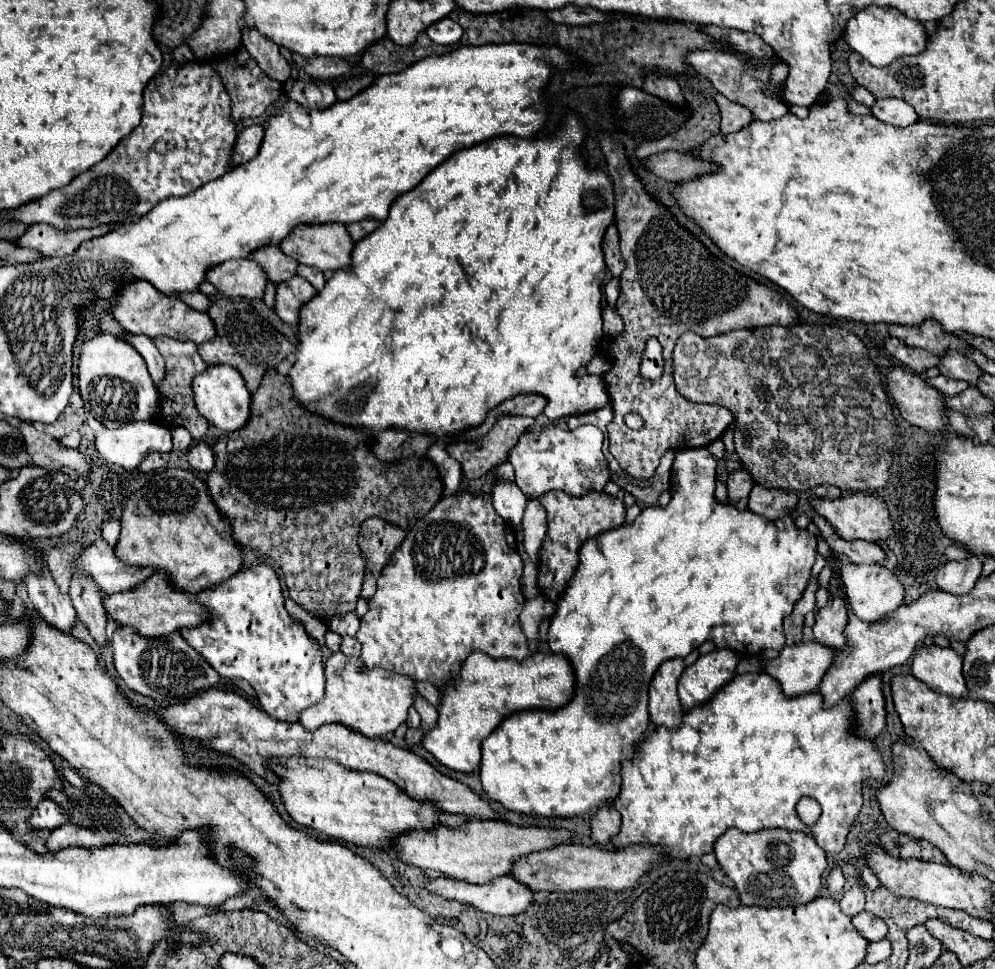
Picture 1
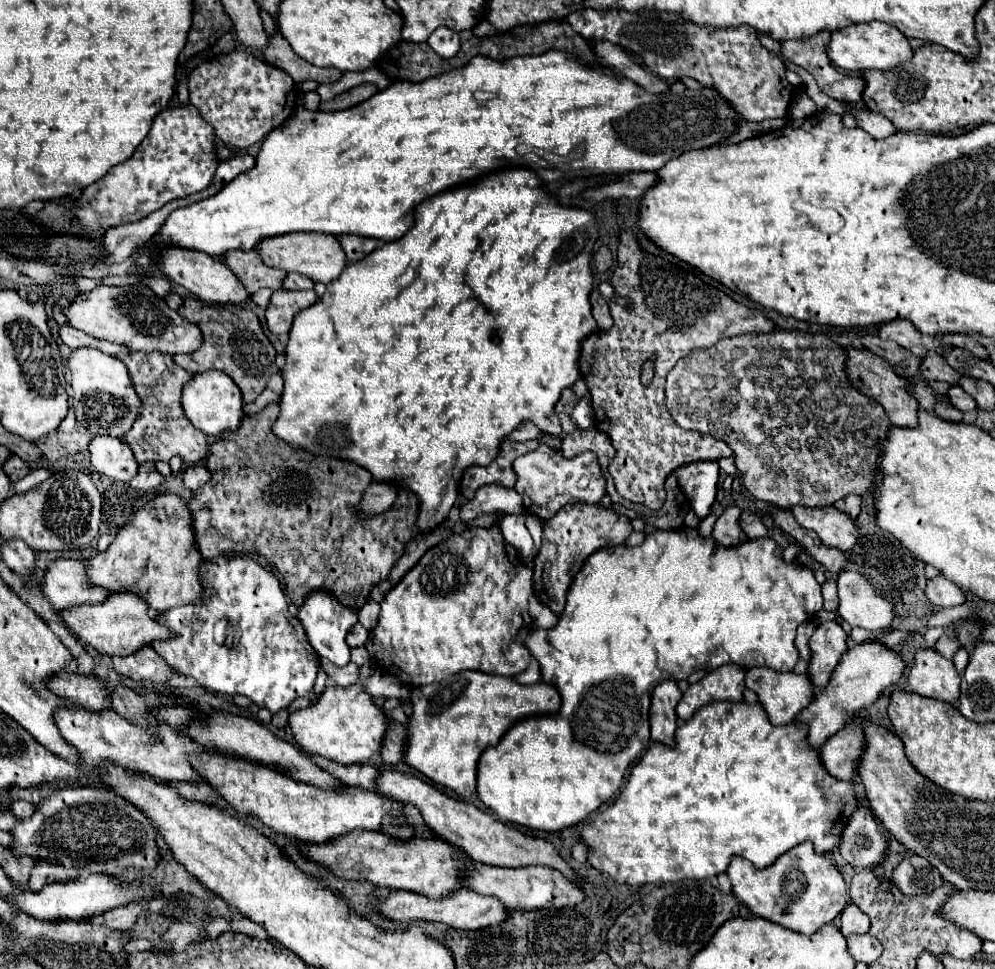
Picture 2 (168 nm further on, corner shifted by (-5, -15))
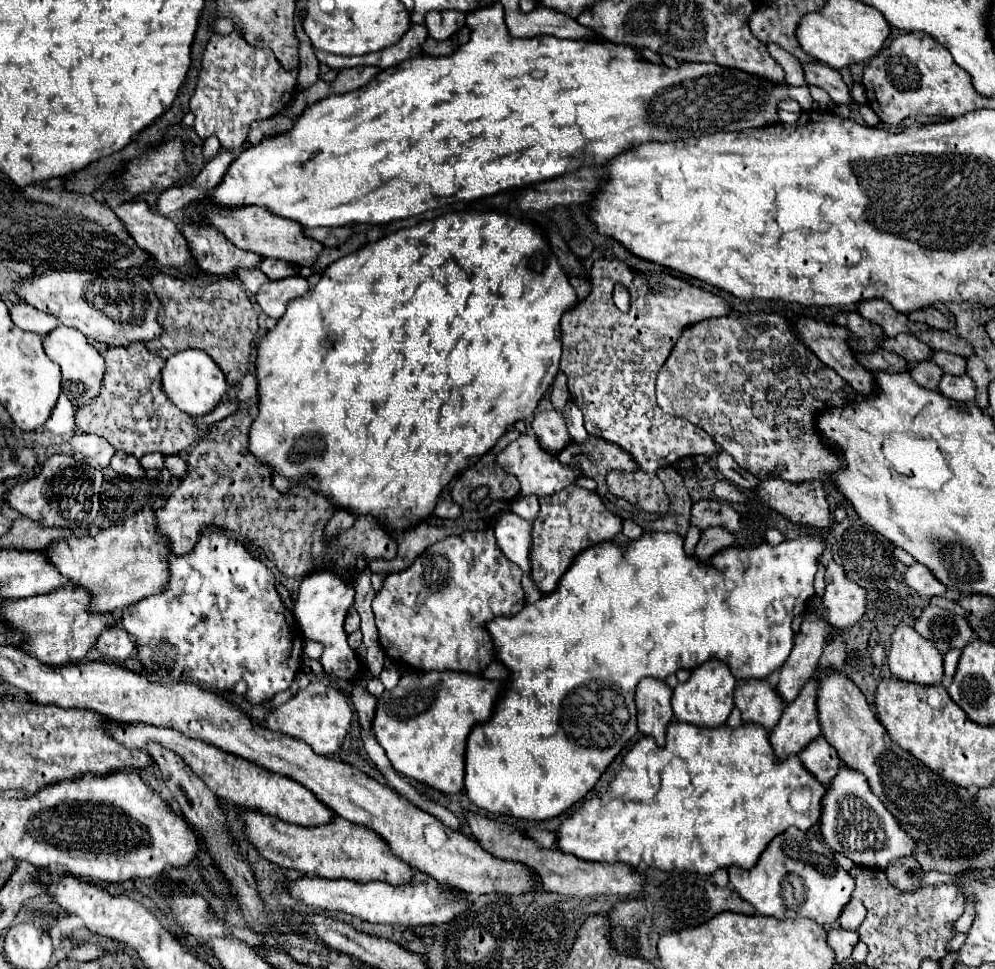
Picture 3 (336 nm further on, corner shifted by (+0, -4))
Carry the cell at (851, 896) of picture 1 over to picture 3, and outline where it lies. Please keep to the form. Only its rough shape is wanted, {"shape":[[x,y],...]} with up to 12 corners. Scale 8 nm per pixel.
{"shape":[[852,898],[838,922],[844,930],[858,930],[864,916],[864,904]]}

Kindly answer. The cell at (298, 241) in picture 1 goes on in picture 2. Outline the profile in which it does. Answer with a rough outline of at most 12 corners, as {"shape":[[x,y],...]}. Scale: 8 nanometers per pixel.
{"shape":[[285,233],[255,249],[275,269],[331,283],[347,263],[335,235]]}

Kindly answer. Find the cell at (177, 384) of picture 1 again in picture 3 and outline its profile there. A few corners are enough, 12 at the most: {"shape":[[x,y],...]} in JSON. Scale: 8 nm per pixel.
{"shape":[[90,342],[106,360],[76,426],[142,458],[180,454],[196,422],[164,394],[142,344]]}

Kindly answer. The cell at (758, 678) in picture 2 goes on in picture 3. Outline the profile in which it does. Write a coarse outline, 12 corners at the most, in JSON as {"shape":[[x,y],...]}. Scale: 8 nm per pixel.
{"shape":[[738,680],[744,724],[772,730],[782,700],[766,680]]}

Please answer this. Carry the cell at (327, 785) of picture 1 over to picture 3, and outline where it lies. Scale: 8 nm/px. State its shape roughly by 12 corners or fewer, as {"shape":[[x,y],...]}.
{"shape":[[106,722],[116,742],[178,754],[218,798],[284,822],[334,814],[302,784],[178,730]]}

